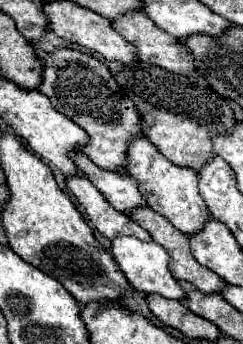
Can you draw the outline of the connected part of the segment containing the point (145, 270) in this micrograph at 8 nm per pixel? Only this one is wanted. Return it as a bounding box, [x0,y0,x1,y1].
[110,237,184,299]

